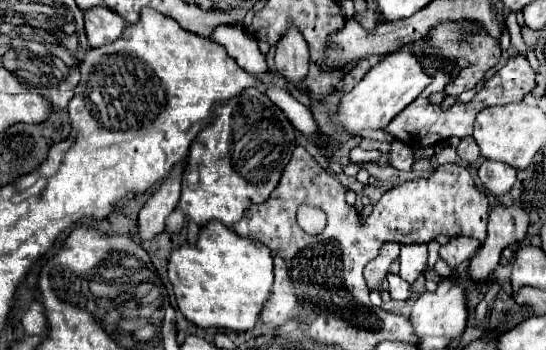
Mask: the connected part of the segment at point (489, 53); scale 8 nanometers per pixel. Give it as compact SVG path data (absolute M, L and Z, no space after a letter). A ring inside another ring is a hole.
M467 20L445 22L445 24L435 26L435 28L431 30L429 38L425 38L425 44L433 50L433 54L445 56L445 58L449 58L451 62L457 62L457 58L467 58L467 60L471 62L469 68L461 68L461 70L451 78L451 82L449 82L447 88L445 88L445 94L447 94L447 96L453 96L453 94L457 96L457 94L461 94L461 92L465 92L465 90L469 90L469 88L475 88L477 82L483 80L485 72L487 72L489 68L493 68L493 66L499 62L499 58L501 58L499 42L493 40L493 38L489 38L489 36L485 34L485 30L483 30L479 24L467 22Z

